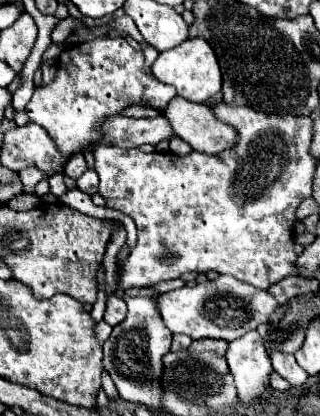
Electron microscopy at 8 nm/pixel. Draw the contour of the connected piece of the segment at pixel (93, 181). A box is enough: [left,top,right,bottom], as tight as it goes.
[77,170,99,196]

